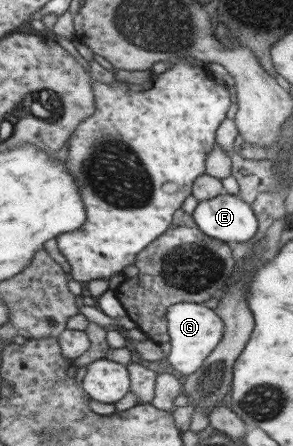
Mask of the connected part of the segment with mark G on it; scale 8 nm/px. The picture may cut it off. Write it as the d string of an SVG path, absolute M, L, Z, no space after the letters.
M188 301L169 306L164 318L167 321L167 334L169 335L166 346L166 361L180 375L190 375L197 371L204 358L210 355L210 352L220 341L223 332L222 320L216 317L214 310L205 307L201 303Z

